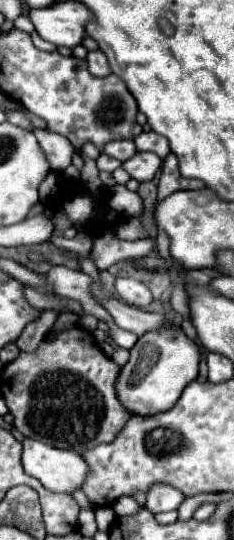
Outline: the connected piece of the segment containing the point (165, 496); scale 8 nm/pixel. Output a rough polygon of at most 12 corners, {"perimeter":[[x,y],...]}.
{"perimeter":[[155,485],[145,507],[157,515],[183,503],[181,491],[171,485]]}

